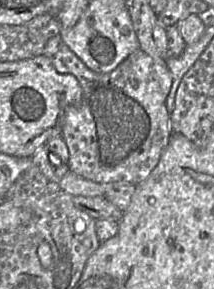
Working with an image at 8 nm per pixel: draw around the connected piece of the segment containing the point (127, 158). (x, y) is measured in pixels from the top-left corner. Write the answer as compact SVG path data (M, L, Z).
M61 35L47 42L43 54L51 60L58 73L73 75L82 88L80 104L66 107L61 132L69 151L69 171L96 183L128 182L137 186L145 181L158 165L172 135L166 99L173 78L166 61L138 49L110 73L100 74L90 70L72 52Z

